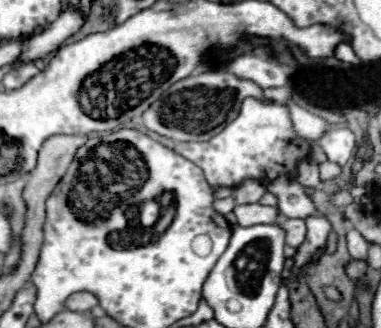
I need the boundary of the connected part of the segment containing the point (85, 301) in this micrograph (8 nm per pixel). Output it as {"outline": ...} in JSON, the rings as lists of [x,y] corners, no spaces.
{"outline":[[[74,293],[74,295],[70,295],[68,297],[68,301],[66,301],[66,307],[68,309],[72,309],[72,311],[90,311],[92,307],[96,307],[98,305],[98,299],[96,299],[96,295],[92,295],[92,293]]]}

